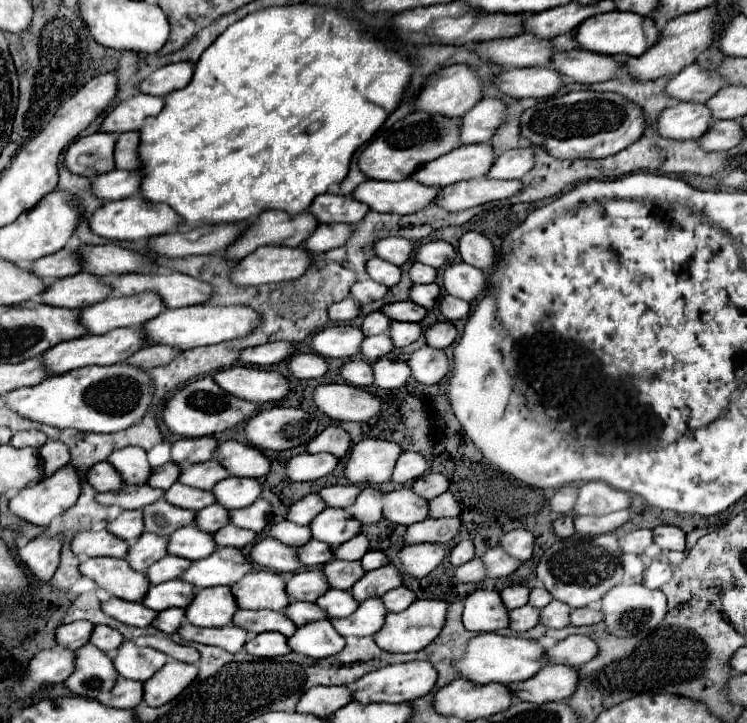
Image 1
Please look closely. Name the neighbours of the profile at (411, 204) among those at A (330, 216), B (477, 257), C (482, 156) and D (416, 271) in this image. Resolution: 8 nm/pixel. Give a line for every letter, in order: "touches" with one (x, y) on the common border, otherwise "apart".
A: touches (361, 201)
B: apart
C: touches (424, 183)
D: apart

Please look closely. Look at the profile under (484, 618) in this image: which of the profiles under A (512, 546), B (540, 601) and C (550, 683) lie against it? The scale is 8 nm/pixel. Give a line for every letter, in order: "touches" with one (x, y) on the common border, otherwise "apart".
A: apart
B: apart
C: apart

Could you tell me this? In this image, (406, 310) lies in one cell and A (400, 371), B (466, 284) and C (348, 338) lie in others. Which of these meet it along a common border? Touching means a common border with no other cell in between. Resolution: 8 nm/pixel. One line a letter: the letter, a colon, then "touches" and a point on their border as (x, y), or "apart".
A: apart
B: apart
C: apart

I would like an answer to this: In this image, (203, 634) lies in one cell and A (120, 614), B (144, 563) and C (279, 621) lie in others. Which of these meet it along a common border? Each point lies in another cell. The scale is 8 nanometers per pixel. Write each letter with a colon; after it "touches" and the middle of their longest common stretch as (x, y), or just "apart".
A: apart
B: apart
C: touches (242, 628)

